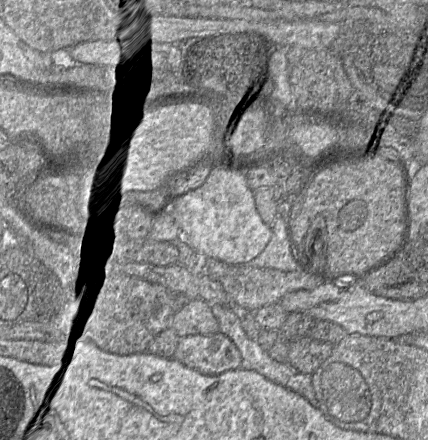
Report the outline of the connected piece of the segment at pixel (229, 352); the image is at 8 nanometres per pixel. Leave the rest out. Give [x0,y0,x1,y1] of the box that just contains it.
[174,332,241,375]

